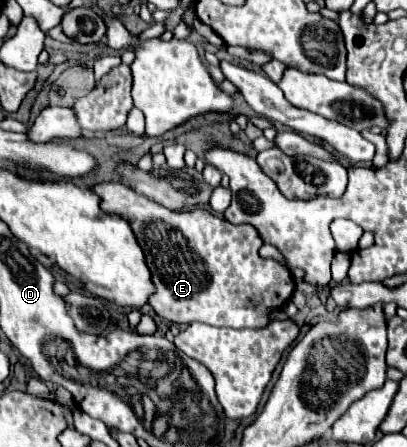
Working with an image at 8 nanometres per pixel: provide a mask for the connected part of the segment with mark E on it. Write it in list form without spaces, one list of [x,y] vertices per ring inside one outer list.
[[[121,182],[95,184],[91,190],[101,198],[103,212],[115,212],[131,224],[155,286],[149,304],[163,320],[259,328],[267,326],[265,314],[269,310],[283,308],[293,296],[291,272],[279,262],[259,256],[263,240],[251,224],[231,224],[207,208],[175,212]]]

